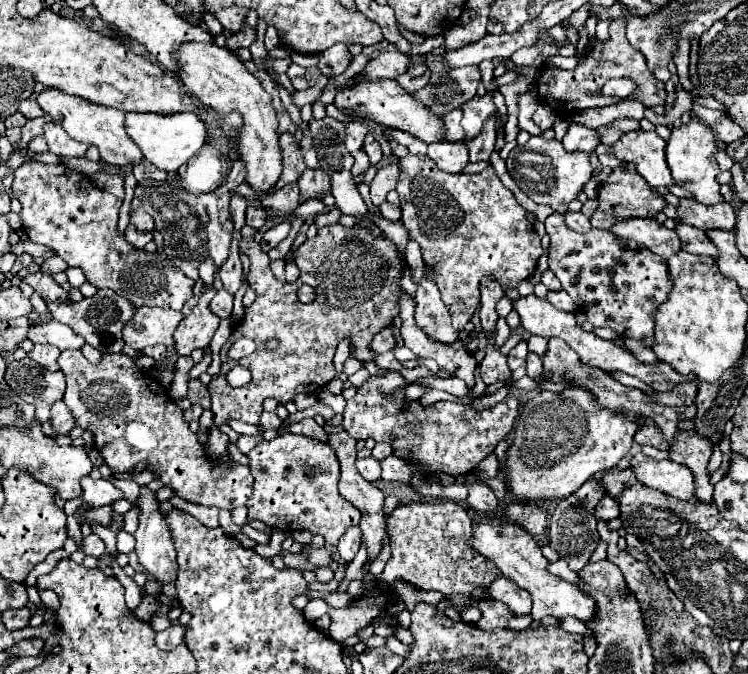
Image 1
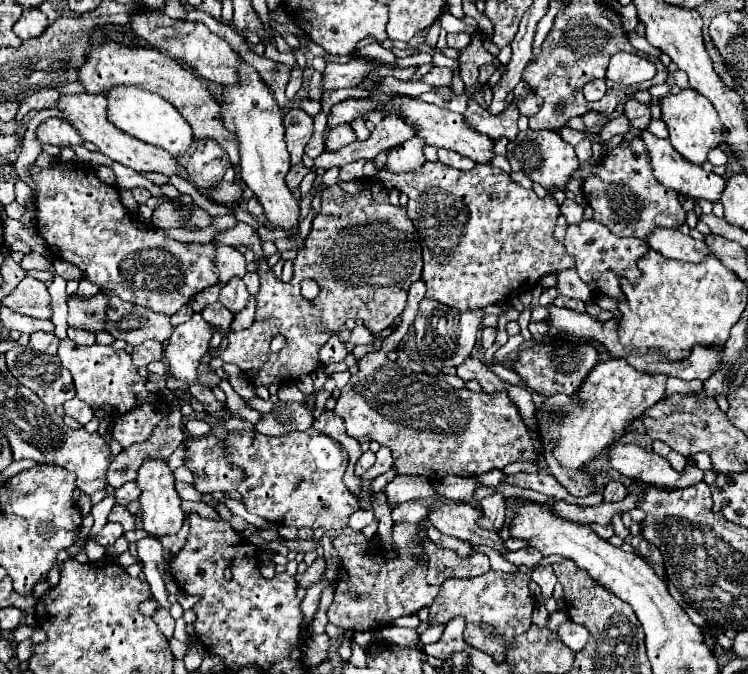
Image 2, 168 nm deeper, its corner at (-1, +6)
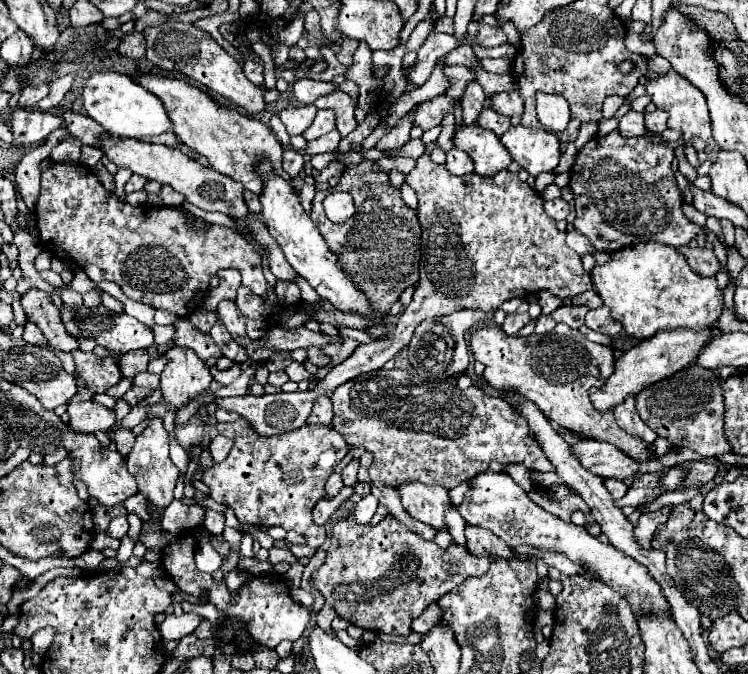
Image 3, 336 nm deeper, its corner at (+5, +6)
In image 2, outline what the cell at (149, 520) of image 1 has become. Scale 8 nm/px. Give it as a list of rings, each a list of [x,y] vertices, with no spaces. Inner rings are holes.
[[[146,458],[136,476],[136,484],[142,490],[142,496],[140,496],[142,524],[144,524],[144,530],[154,534],[156,538],[162,538],[166,534],[176,534],[184,522],[184,510],[180,508],[182,500],[174,488],[174,482],[176,482],[174,472],[166,464],[166,460],[154,460],[154,458]]]

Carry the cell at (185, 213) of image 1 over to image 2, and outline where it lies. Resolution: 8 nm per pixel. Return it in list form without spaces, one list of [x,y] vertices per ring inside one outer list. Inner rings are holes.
[[[216,242],[216,246],[218,246],[218,254],[216,254],[214,262],[216,262],[218,270],[220,270],[220,282],[226,284],[234,276],[244,278],[244,274],[246,274],[246,260],[244,260],[244,256],[232,246],[218,244],[218,242]]]

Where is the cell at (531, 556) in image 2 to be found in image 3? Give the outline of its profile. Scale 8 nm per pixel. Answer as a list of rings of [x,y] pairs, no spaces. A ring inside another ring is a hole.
[[[390,514],[376,526],[356,524],[354,518],[348,516],[334,524],[330,540],[332,546],[328,548],[320,570],[312,574],[312,584],[346,622],[364,630],[400,636],[412,632],[412,620],[432,602],[466,578],[484,576],[494,560],[494,556],[470,554],[460,544],[440,548],[410,532]]]

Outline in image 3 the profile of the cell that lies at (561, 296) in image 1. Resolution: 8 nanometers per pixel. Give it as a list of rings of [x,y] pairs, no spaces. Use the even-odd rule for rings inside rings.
[[[564,304],[560,308],[556,308],[550,316],[556,322],[564,322],[570,328],[580,328],[584,324],[584,316],[586,316],[588,308],[586,306],[576,306],[576,304]]]

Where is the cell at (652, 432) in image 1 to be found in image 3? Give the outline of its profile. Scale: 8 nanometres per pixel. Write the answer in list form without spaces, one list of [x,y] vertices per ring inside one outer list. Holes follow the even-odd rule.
[[[686,366],[674,376],[652,384],[636,396],[636,410],[640,418],[662,438],[676,448],[690,448],[700,456],[722,456],[732,452],[728,438],[724,436],[724,404],[722,404],[722,382],[716,372],[700,366]]]

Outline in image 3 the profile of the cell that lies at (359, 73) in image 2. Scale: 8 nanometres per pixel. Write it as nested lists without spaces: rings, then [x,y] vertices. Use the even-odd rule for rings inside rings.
[[[300,78],[294,82],[294,96],[302,104],[314,104],[320,96],[336,92],[338,86],[332,80],[314,80],[314,78]]]

